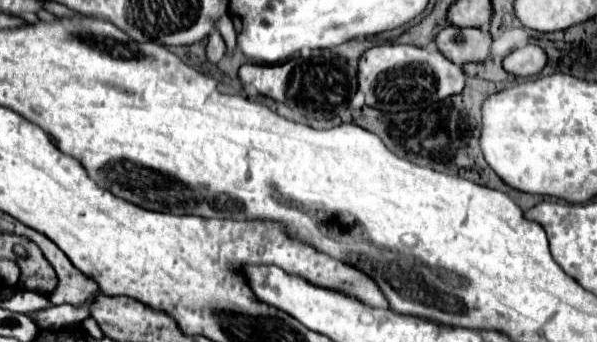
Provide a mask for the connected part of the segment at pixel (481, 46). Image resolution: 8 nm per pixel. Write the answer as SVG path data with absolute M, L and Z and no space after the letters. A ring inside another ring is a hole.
M446 27L434 37L434 43L444 57L458 65L464 65L468 61L484 61L490 51L492 37L482 29Z

